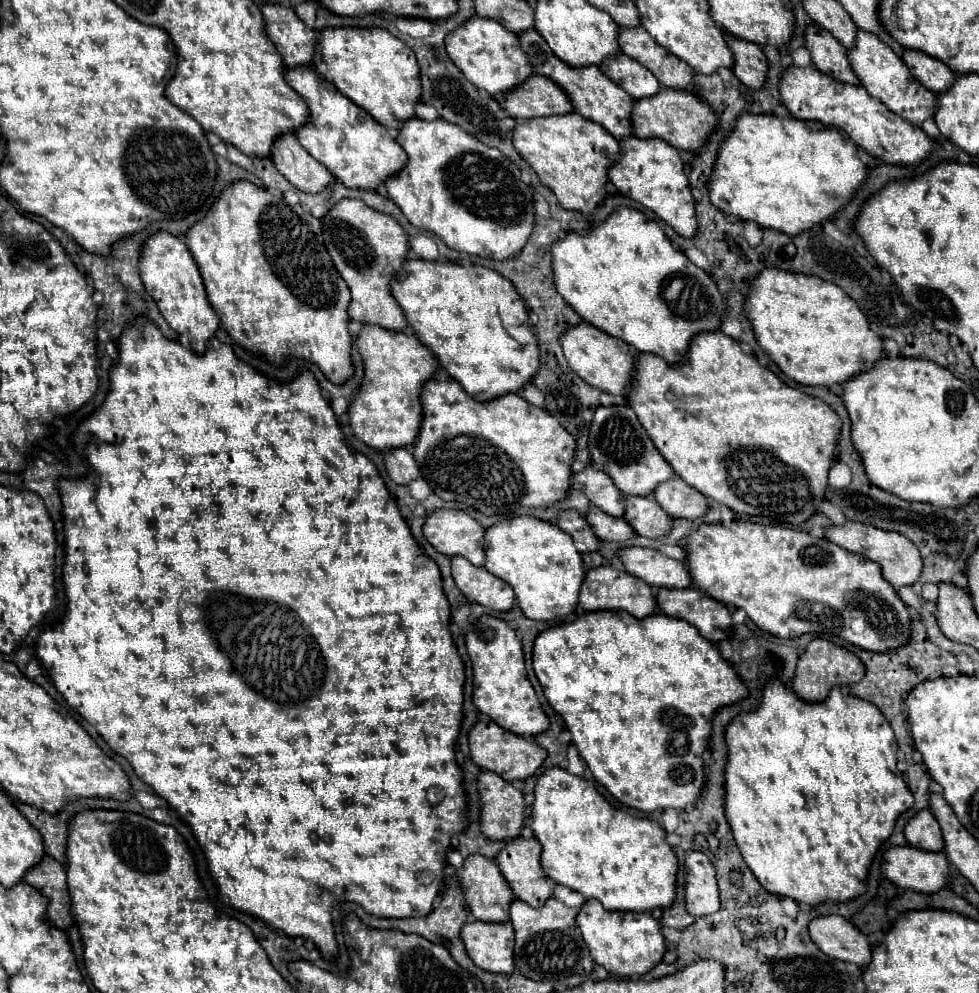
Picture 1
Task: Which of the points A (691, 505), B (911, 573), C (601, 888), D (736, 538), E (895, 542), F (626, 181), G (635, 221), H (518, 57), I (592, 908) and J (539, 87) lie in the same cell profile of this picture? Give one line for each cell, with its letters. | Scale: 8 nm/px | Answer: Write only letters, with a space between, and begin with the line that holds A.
A
B E
C
D
F
G
H
I
J

